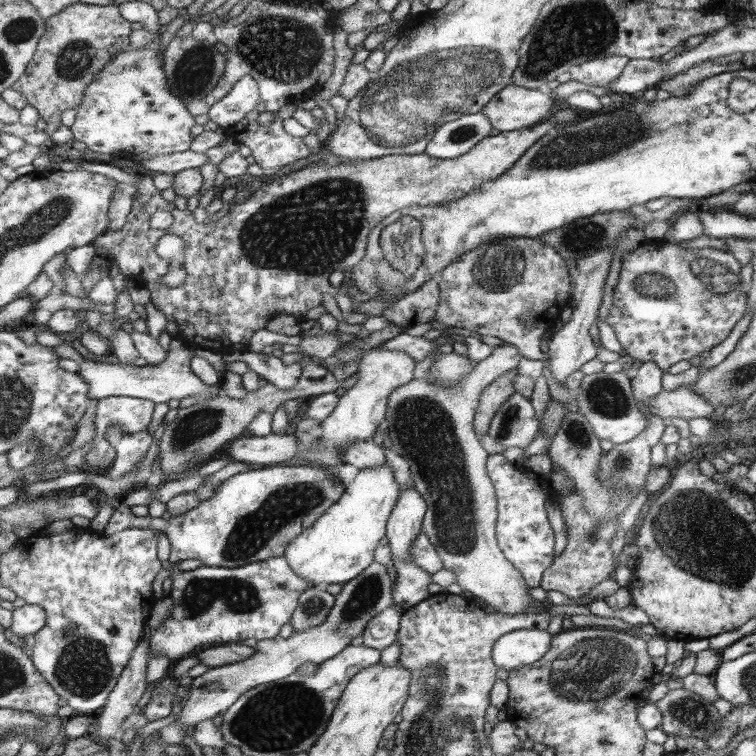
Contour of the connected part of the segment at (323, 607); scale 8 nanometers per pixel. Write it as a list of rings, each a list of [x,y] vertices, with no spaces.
[[[319,586],[306,589],[291,619],[296,631],[305,631],[327,621],[327,615],[335,606],[335,596]]]

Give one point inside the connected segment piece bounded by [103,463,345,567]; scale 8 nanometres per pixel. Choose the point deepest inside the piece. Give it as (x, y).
(255, 515)

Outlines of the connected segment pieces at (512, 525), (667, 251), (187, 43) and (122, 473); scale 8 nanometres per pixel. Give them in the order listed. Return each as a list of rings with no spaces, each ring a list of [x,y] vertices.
[[[504,453],[492,454],[488,458],[488,475],[495,483],[498,495],[498,542],[500,549],[522,572],[531,588],[542,585],[544,573],[552,566],[554,558],[554,530],[548,522],[546,500],[548,500],[548,482],[544,477],[530,477],[526,472],[514,468]]]
[[[666,240],[646,241],[640,247],[627,252],[621,258],[621,270],[613,293],[613,304],[605,321],[614,329],[624,352],[642,363],[654,362],[662,371],[674,364],[694,358],[702,352],[710,352],[714,346],[724,342],[736,322],[744,316],[748,306],[748,296],[742,284],[734,284],[728,293],[716,294],[712,286],[699,278],[691,269],[691,262],[699,257],[728,267],[729,273],[739,274],[742,264],[731,252],[705,247],[684,249],[678,243]]]
[[[192,35],[175,36],[164,51],[164,73],[167,86],[172,88],[180,100],[188,104],[191,100],[204,99],[216,86],[225,71],[225,55],[221,54],[214,40],[198,40]]]
[[[110,426],[107,438],[115,446],[116,454],[114,465],[109,468],[107,476],[110,479],[122,479],[135,470],[136,464],[141,464],[140,460],[146,456],[154,434],[150,434],[148,430],[124,432],[120,426]]]

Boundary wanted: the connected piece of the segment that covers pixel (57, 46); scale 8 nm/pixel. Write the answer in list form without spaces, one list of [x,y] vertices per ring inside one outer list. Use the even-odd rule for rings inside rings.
[[[77,3],[48,18],[46,32],[39,40],[38,52],[27,66],[26,72],[11,88],[26,96],[28,103],[44,118],[47,123],[45,132],[49,136],[57,134],[62,126],[62,112],[75,109],[82,103],[88,85],[96,80],[96,74],[100,70],[108,66],[112,55],[128,49],[130,32],[130,21],[113,4],[94,6]]]

